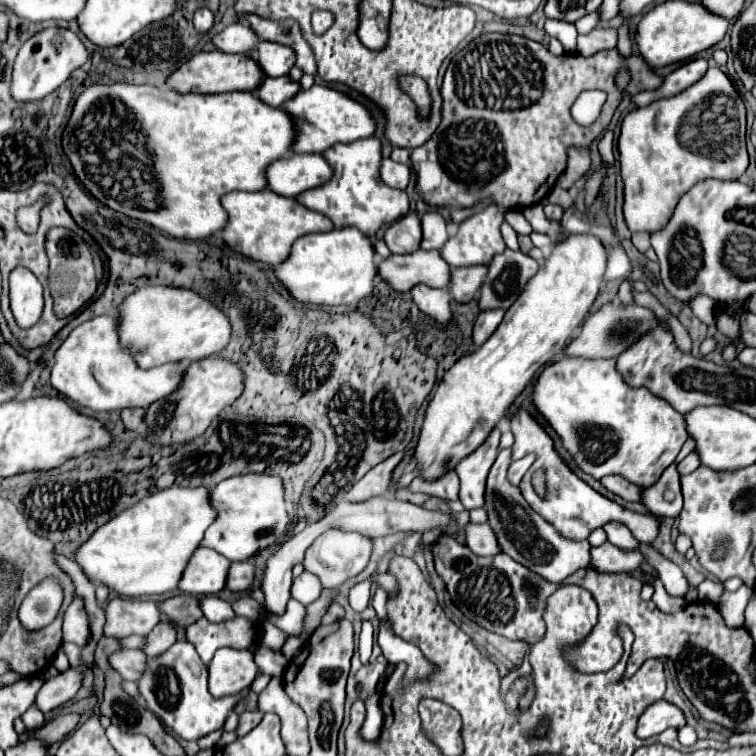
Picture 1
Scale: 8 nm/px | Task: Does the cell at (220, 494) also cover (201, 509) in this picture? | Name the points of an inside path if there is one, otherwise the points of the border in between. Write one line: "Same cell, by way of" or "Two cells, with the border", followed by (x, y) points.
Two cells, with the border (199, 548), (199, 543), (203, 540), (205, 531), (216, 517), (216, 511), (208, 500), (210, 488)

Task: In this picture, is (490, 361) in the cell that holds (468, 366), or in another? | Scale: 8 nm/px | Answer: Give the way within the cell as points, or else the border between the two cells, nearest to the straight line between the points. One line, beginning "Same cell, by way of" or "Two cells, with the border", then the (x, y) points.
Same cell, by way of (475, 367)

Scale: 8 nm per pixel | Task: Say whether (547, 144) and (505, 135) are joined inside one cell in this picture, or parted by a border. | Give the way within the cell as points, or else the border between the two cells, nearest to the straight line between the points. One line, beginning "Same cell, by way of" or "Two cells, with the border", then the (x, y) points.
Same cell, by way of (527, 145)

